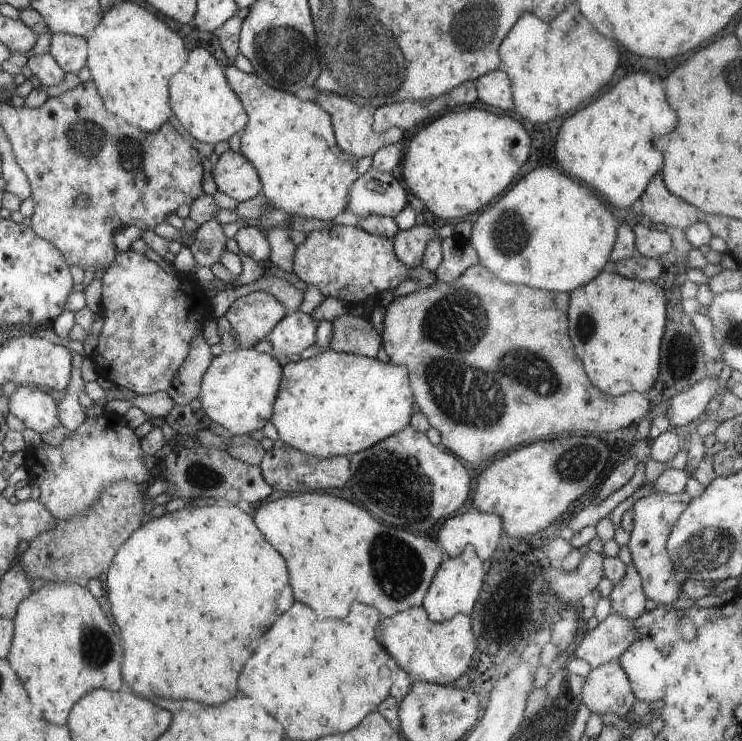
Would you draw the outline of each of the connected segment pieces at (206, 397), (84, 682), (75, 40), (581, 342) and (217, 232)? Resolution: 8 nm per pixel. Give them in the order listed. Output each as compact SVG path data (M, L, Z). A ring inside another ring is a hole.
M240 346L212 359L202 377L198 398L213 422L224 426L233 435L248 435L271 421L282 382L283 366L275 356L258 352L254 346Z
M46 583L17 606L13 623L14 636L5 659L18 666L25 689L30 690L29 699L34 702L30 719L66 725L73 706L89 692L96 688L120 691L120 638L86 588L78 583Z
M54 33L49 53L64 68L66 74L78 74L86 66L86 40L66 33Z
M611 269L569 293L570 338L596 388L615 397L630 391L647 396L656 384L666 326L666 293L654 281L629 279Z
M212 219L198 226L196 236L189 247L199 268L212 267L219 262L224 251L230 250L233 245L224 236L220 223Z

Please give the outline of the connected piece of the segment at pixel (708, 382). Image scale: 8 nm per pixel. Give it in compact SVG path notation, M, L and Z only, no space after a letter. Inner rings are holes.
M705 376L687 391L678 393L668 402L666 410L670 424L675 431L682 433L685 426L694 422L708 410L708 402L717 394L718 380Z

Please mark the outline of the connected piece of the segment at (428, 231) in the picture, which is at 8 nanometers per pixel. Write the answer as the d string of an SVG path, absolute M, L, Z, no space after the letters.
M423 222L420 226L416 225L405 231L399 230L393 236L393 247L398 260L410 268L422 265L426 243L436 235L437 230Z

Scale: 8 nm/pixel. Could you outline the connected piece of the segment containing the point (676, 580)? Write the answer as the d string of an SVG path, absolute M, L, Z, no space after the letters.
M686 491L678 494L652 493L640 498L634 508L633 528L627 546L639 572L645 595L657 606L665 608L678 599L684 580L676 574L676 564L669 557L668 540L684 509L693 498Z

